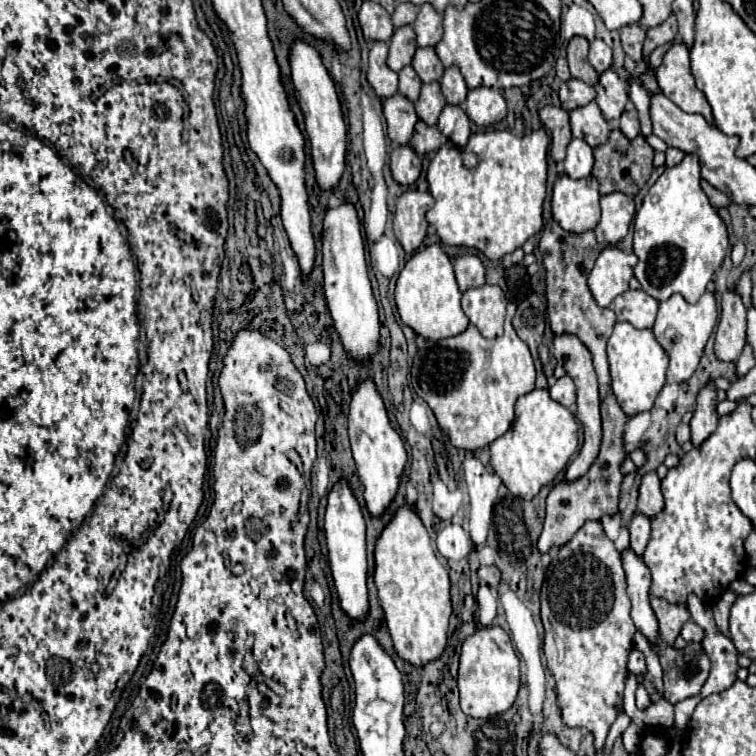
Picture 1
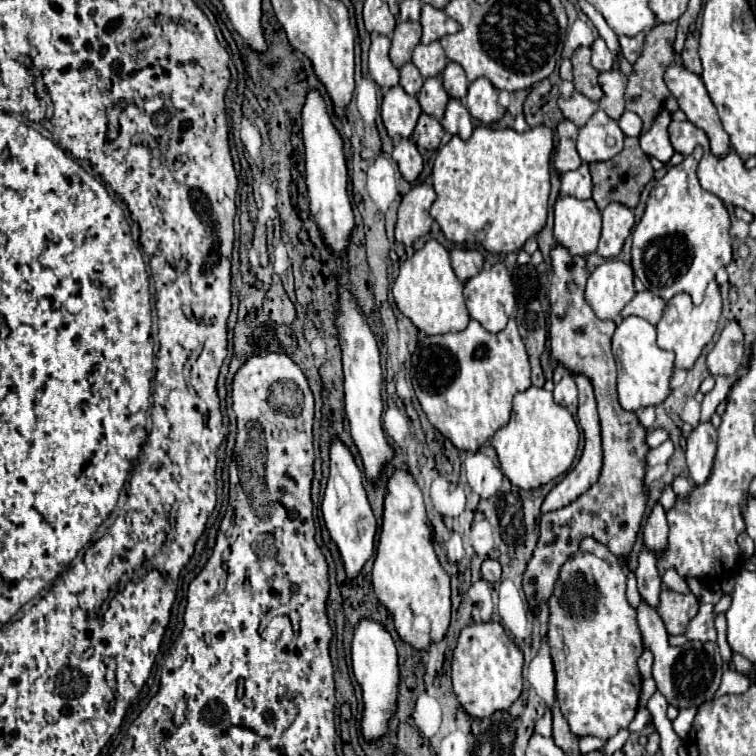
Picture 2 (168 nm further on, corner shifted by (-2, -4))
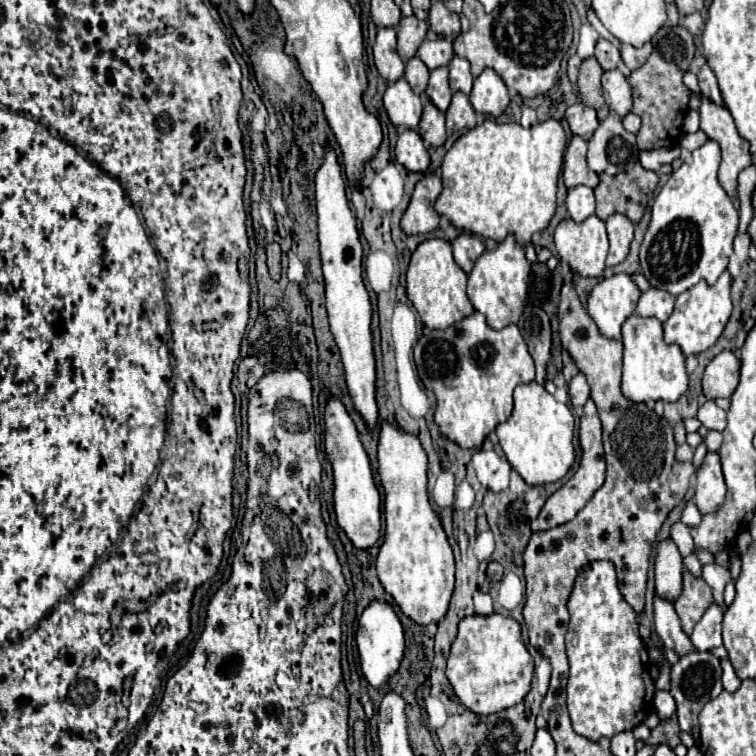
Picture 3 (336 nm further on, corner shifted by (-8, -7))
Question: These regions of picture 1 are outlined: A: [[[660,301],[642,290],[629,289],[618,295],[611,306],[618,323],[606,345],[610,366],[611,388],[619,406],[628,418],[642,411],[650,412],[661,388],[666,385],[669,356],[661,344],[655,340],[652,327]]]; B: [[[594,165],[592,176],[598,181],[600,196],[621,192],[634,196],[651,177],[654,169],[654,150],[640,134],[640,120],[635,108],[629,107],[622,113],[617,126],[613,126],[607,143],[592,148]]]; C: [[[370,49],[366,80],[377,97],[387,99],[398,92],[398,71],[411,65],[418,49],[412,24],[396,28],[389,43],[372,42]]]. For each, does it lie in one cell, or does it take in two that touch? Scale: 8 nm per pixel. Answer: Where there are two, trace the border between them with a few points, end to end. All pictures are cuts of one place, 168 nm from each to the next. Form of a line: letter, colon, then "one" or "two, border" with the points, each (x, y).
A: two, border (618, 322), (627, 320), (636, 327), (651, 328)
B: two, border (615, 126), (628, 138), (639, 135)
C: two, border (389, 43), (387, 45), (386, 63), (397, 72)

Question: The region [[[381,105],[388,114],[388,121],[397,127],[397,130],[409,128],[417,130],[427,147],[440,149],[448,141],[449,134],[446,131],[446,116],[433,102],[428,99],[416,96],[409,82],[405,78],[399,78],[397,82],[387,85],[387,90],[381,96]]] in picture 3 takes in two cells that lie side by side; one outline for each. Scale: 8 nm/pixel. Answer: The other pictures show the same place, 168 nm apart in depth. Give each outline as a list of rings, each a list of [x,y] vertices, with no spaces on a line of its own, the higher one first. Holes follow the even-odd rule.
[[[405,78],[388,83],[387,90],[381,96],[381,105],[387,111],[388,121],[394,124],[397,130],[417,129],[421,121],[424,101],[423,97],[413,93],[413,89]]]
[[[423,98],[424,107],[421,121],[417,126],[417,132],[427,147],[440,149],[448,141],[449,134],[446,131],[446,116],[433,102]]]

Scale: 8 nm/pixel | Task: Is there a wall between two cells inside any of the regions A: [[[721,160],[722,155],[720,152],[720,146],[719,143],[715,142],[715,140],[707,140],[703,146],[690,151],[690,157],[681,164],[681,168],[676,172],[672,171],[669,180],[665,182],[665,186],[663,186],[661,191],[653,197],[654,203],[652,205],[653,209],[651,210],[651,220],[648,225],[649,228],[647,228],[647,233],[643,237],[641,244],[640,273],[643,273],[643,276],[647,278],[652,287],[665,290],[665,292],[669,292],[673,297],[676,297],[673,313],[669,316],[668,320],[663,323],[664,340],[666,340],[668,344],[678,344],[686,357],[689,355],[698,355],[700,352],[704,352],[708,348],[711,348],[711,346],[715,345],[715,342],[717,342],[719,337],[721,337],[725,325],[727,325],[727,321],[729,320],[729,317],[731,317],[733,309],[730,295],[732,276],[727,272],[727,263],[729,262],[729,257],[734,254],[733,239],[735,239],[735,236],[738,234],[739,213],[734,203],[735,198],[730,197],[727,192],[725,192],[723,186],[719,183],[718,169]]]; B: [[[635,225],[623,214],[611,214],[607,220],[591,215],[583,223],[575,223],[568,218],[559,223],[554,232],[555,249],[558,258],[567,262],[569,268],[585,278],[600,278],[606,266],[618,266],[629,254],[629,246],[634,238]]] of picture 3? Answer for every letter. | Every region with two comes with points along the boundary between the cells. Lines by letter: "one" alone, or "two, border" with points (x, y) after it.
A: two, border (726, 269), (713, 283), (709, 283), (703, 278), (675, 296)
B: two, border (604, 221), (608, 241), (605, 257), (606, 265)

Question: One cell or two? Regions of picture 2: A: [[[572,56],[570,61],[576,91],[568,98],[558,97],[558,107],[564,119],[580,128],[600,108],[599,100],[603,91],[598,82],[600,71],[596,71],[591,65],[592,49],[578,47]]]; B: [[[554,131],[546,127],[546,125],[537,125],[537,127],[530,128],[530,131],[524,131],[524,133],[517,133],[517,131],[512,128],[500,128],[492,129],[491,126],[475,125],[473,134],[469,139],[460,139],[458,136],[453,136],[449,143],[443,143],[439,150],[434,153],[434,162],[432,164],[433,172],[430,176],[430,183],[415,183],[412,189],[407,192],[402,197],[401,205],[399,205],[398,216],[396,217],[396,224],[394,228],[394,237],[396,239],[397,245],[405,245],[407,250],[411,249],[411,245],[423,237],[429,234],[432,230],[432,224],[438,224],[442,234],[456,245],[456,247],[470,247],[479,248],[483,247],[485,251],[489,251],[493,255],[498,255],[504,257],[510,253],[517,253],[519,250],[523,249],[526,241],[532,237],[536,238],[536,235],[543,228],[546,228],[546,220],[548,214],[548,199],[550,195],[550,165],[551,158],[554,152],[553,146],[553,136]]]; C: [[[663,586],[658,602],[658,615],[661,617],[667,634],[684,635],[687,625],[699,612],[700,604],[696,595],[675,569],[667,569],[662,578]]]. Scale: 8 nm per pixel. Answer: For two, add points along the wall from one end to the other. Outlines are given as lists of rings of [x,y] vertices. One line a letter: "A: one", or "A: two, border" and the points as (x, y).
A: two, border (576, 91), (578, 90), (598, 102)
B: two, border (430, 182), (436, 197), (430, 205), (429, 214), (435, 222)
C: two, border (664, 588), (668, 587), (681, 593), (691, 592)

